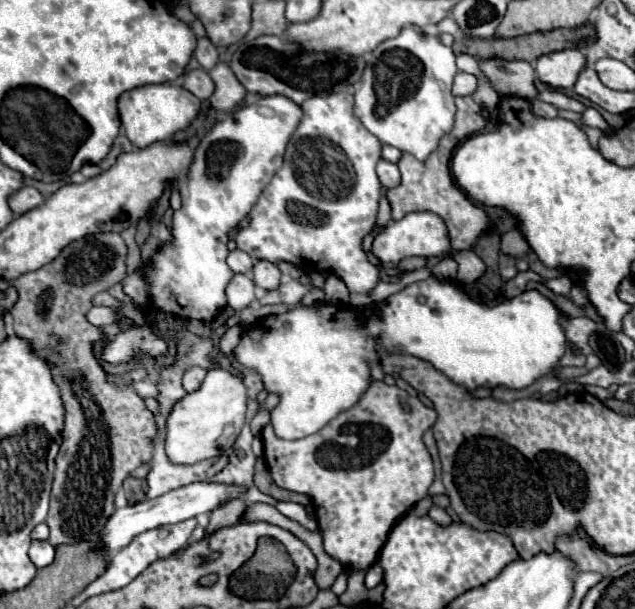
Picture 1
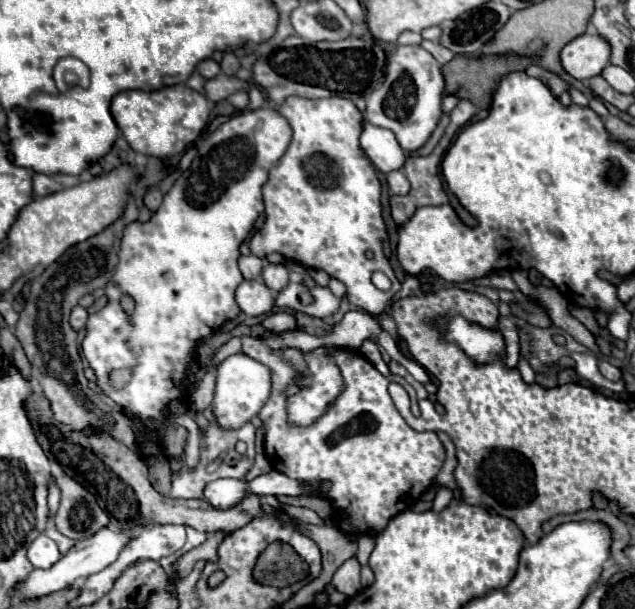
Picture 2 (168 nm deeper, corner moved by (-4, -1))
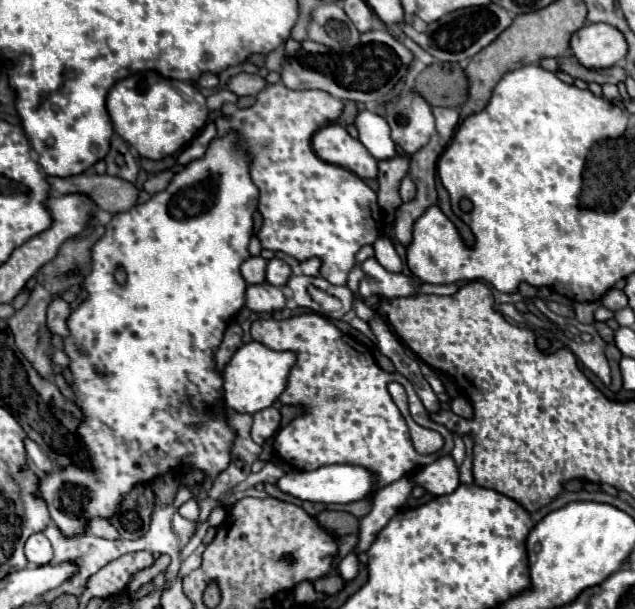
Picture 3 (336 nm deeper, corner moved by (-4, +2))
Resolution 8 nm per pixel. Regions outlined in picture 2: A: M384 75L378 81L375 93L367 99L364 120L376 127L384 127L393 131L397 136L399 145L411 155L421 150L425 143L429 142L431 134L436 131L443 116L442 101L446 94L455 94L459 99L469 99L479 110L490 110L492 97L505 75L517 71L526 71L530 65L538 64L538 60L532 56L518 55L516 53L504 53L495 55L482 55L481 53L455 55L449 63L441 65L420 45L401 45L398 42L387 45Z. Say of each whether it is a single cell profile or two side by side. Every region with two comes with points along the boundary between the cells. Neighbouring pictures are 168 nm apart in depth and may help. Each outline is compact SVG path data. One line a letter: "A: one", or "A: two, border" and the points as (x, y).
A: two, border (442, 66), (444, 80), (445, 94)

